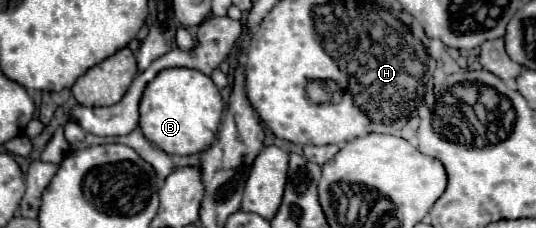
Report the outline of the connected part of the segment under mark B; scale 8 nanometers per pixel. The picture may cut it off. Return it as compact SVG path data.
M188 68L162 70L144 90L140 100L140 130L166 154L188 156L206 150L218 132L224 102L214 82Z

